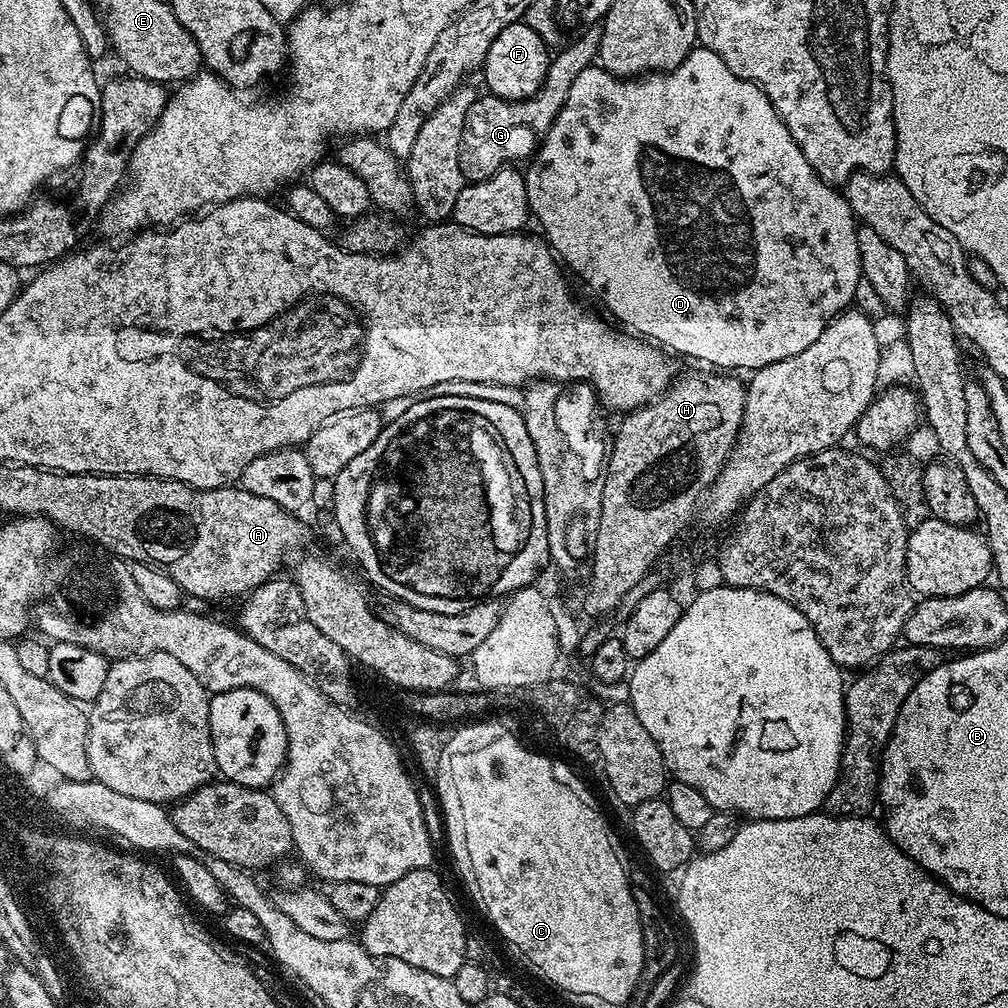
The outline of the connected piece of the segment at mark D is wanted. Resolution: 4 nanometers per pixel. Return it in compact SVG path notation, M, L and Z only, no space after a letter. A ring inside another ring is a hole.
M697 46L674 70L654 72L635 78L615 76L599 66L582 70L582 74L578 74L578 78L574 78L574 82L570 86L570 94L566 94L566 102L562 106L558 118L554 118L550 130L544 135L544 139L540 141L530 163L532 165L526 168L524 172L528 210L534 220L540 223L541 230L539 229L539 231L552 251L569 269L572 267L600 295L601 302L625 324L621 324L625 329L631 330L641 338L647 338L649 341L655 342L659 347L675 354L677 357L689 356L692 360L701 360L704 364L713 364L716 367L713 369L716 370L736 370L732 368L755 370L762 366L770 366L770 362L782 362L782 358L794 358L794 354L802 354L802 350L806 350L806 346L810 346L821 336L822 330L826 330L826 326L831 320L845 311L854 301L855 288L858 286L862 273L860 270L860 255L858 254L858 238L856 237L858 221L848 204L847 198L844 197L843 191L837 190L833 185L824 181L816 173L814 166L810 166L810 162L806 162L806 154L802 154L798 142L794 142L790 130L786 130L786 122L782 122L782 118L778 118L778 110L774 110L770 98L766 98L766 94L762 91L760 85L738 78L738 74L734 74L734 70L730 70L730 66L726 66L726 62L722 62L722 58L718 54L714 54L714 50Z

